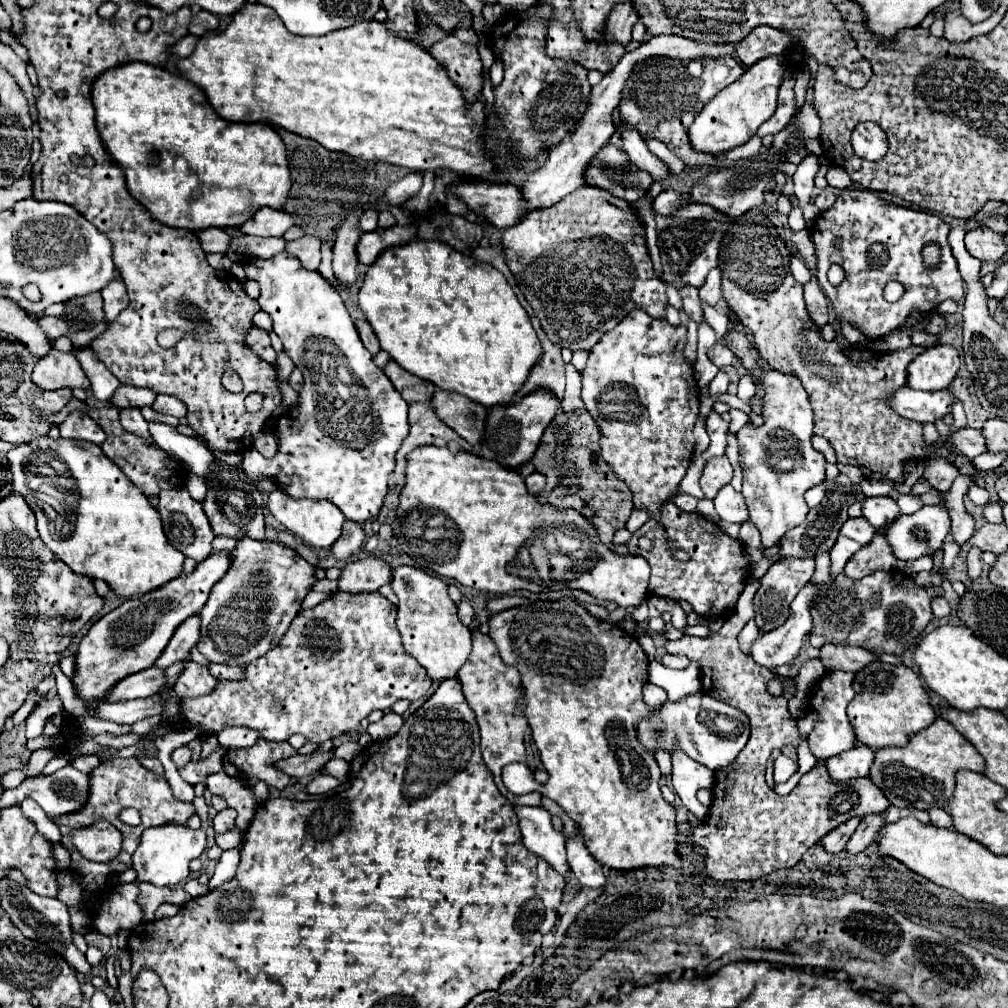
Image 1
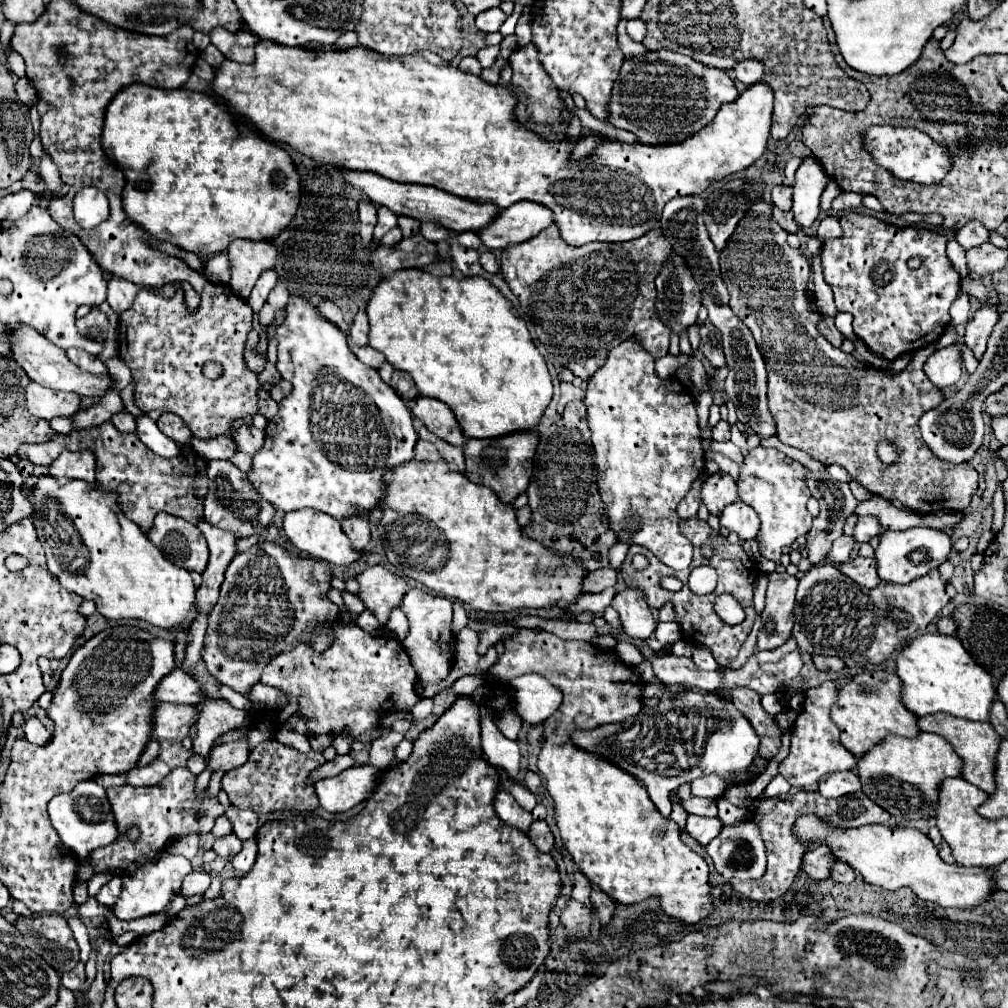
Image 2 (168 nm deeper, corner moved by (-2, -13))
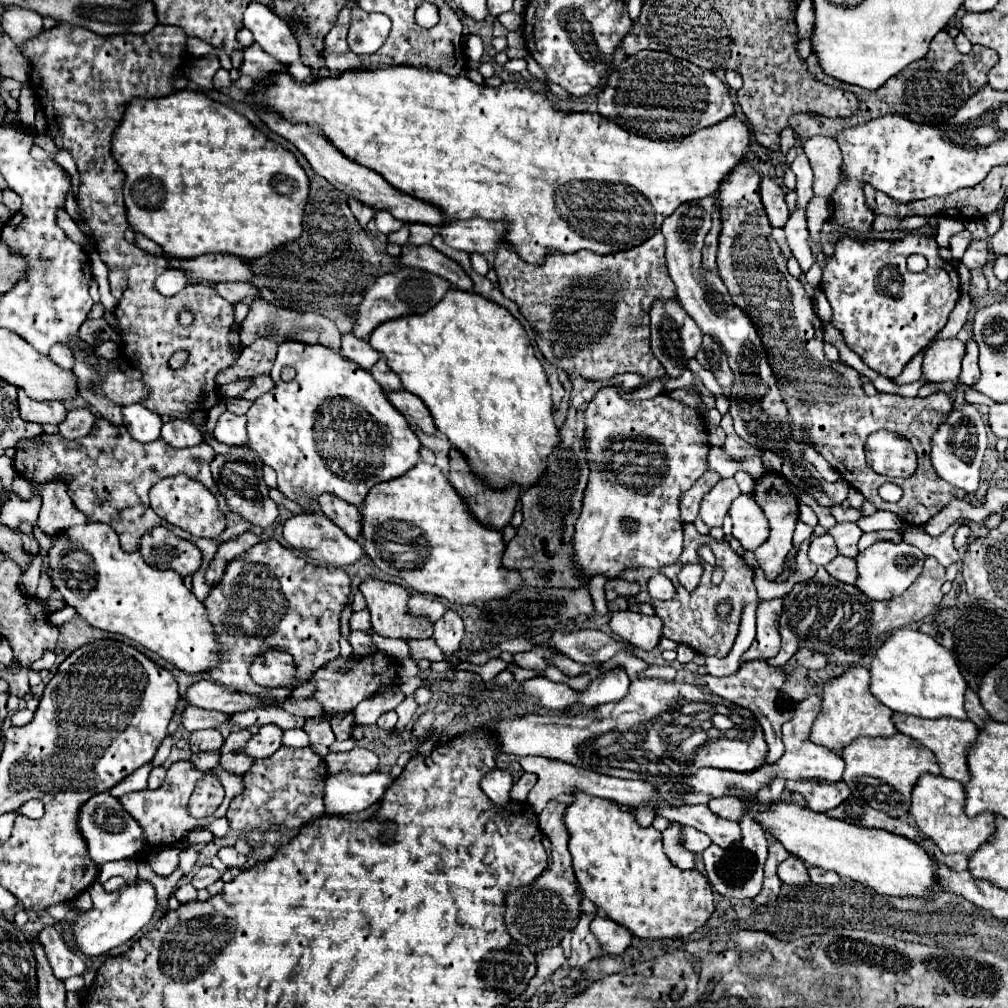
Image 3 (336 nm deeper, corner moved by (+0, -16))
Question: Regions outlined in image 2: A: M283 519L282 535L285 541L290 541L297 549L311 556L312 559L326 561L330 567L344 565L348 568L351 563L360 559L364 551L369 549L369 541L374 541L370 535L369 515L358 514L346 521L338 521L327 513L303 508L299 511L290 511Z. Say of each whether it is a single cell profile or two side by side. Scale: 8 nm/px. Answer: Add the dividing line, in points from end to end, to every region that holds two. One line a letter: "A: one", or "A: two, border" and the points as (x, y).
A: two, border (340, 522), (341, 529), (353, 548), (361, 553)

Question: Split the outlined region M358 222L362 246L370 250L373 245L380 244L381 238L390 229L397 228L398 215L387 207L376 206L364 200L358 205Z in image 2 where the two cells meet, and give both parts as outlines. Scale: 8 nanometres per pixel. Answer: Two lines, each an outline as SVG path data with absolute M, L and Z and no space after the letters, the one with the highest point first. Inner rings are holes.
M364 200L358 205L358 222L359 235L362 241L362 246L366 250L373 247L373 230L377 224L378 206L372 202Z
M378 206L377 224L373 230L373 245L380 244L381 238L389 232L390 229L397 228L398 215L393 213L387 207Z

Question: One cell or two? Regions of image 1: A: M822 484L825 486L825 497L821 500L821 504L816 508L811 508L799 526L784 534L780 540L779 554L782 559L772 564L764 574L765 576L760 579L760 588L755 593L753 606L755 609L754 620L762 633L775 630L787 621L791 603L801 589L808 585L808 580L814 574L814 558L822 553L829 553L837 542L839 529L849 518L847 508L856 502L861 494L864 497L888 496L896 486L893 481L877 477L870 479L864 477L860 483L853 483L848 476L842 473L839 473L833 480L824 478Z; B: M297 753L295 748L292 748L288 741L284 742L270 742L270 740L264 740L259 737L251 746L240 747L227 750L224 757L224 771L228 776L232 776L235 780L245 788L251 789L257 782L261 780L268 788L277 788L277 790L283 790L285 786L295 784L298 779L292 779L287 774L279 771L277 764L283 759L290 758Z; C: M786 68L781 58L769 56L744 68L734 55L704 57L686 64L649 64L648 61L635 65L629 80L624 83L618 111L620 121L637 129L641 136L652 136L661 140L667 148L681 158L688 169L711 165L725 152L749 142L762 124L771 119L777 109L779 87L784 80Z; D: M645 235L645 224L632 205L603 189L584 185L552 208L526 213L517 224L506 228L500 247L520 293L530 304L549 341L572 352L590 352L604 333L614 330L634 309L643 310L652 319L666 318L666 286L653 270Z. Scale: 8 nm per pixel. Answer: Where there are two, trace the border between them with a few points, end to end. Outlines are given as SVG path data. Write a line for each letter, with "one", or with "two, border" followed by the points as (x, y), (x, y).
A: two, border (782, 559), (792, 557), (811, 557), (813, 559)
B: one
C: two, border (745, 68), (698, 112), (686, 130), (687, 142), (696, 151), (716, 157)
D: one

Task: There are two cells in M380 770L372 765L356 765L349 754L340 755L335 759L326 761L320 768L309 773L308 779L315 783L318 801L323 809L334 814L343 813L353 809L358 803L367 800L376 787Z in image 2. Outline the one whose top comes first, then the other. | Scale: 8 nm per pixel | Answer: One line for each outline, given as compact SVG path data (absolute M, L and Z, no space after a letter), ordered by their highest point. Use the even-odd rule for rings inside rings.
M349 754L340 755L335 759L326 761L320 768L315 769L309 773L308 779L310 782L320 781L320 779L327 779L339 775L345 769L355 766L355 761Z
M356 765L334 777L315 782L318 801L334 814L353 809L367 800L376 787L380 770L372 765Z

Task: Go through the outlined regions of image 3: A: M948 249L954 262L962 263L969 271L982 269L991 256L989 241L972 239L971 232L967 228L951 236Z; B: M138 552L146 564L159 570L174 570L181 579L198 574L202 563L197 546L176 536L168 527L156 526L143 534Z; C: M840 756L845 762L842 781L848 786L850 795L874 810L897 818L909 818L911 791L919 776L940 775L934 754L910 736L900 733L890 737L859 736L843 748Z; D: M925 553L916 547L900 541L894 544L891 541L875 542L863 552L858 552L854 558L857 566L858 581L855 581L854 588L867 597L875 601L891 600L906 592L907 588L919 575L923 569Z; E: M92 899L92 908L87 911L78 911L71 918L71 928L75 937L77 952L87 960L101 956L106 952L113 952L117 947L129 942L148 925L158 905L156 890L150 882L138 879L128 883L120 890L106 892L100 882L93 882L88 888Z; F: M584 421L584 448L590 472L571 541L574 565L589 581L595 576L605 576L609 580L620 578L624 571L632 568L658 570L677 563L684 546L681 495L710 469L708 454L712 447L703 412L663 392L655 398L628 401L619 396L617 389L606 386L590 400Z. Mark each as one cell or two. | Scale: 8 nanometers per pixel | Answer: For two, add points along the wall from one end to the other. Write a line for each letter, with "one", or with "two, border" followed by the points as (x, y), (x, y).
A: two, border (971, 238), (966, 250), (960, 261)
B: one
C: one
D: one
E: one
F: one

